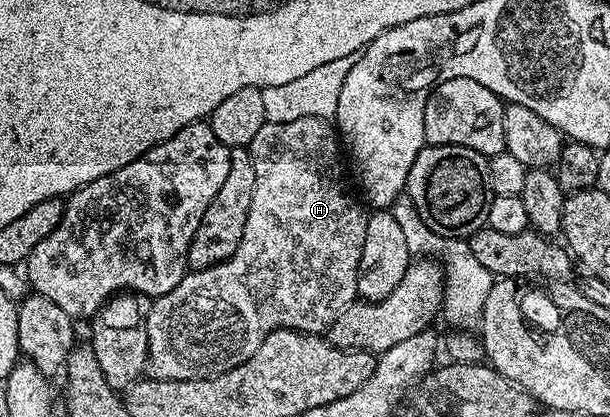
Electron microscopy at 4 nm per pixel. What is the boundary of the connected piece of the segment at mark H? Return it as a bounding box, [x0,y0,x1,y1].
[146,118,368,380]

